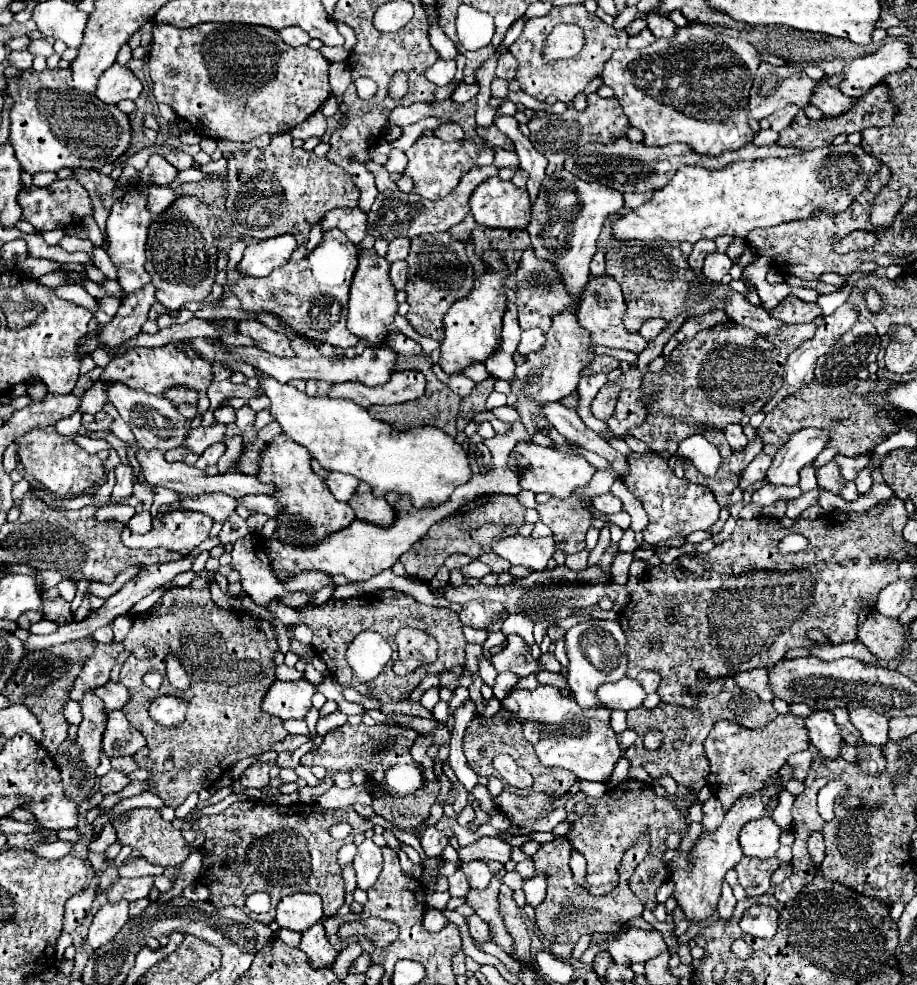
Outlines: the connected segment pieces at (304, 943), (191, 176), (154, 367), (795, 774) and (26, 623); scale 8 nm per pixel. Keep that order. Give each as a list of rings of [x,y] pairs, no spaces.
[[[314,924],[312,928],[304,930],[298,948],[302,952],[306,952],[308,960],[312,960],[312,964],[316,964],[316,966],[332,964],[338,956],[338,950],[328,942],[326,930],[322,924]]]
[[[190,168],[190,170],[184,170],[184,172],[180,172],[178,176],[176,176],[176,180],[172,182],[172,186],[170,188],[180,188],[180,184],[182,182],[198,182],[198,180],[202,180],[202,178],[206,178],[208,174],[204,174],[200,168]]]
[[[168,344],[168,346],[160,346],[160,348],[136,348],[132,352],[126,352],[124,356],[114,356],[110,360],[110,364],[104,368],[102,382],[122,382],[128,388],[134,390],[144,390],[148,394],[164,394],[170,388],[190,388],[196,392],[204,392],[208,390],[208,386],[214,380],[214,372],[212,372],[212,364],[203,359],[190,359],[180,352],[176,346]]]
[[[804,750],[804,752],[796,752],[792,756],[788,756],[786,764],[792,768],[792,778],[804,782],[808,770],[810,770],[810,762],[812,762],[812,752]]]
[[[56,598],[52,602],[44,602],[40,612],[30,612],[30,618],[18,618],[16,622],[18,622],[20,628],[30,628],[38,620],[54,620],[58,624],[72,622],[70,602],[66,602],[64,598]]]

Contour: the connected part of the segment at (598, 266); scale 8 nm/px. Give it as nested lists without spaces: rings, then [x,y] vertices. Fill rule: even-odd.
[[[602,248],[594,254],[594,258],[590,262],[590,274],[594,274],[594,276],[602,276],[604,274],[604,250]]]

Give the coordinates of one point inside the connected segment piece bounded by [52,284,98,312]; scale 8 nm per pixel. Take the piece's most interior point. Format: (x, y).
(75, 293)

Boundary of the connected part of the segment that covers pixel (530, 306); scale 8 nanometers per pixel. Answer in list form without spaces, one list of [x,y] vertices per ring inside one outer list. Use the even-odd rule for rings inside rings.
[[[526,248],[522,254],[522,260],[518,262],[516,278],[518,278],[516,306],[518,306],[520,328],[522,330],[540,328],[542,332],[548,332],[548,328],[552,324],[552,316],[562,314],[564,310],[568,310],[568,304],[572,304],[572,296],[568,294],[566,286],[560,282],[562,280],[560,272],[556,272],[556,268],[552,264],[548,264],[548,260],[538,258],[534,248]]]

